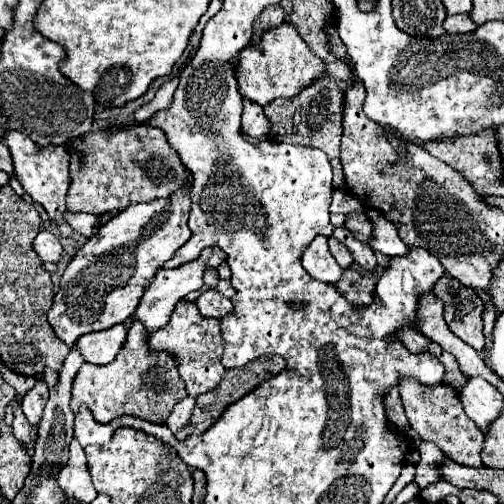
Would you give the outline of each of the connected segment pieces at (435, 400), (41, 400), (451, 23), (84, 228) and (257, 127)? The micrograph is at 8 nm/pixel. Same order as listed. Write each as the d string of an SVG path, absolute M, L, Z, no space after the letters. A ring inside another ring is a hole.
M401 379L399 381L399 393L401 401L407 413L407 419L411 423L411 429L423 439L435 443L451 461L481 467L481 449L483 449L483 433L475 427L475 423L465 415L463 405L459 401L459 395L447 387L421 387L415 379Z
M33 375L35 377L35 385L23 395L21 401L21 409L27 417L29 423L39 423L43 407L47 403L47 395L49 395L49 385L43 381L43 375Z
M449 15L443 21L443 29L447 33L471 33L477 29L477 25L469 19L469 15Z
M65 213L65 219L67 223L83 237L93 237L95 235L95 229L99 227L99 215L95 213Z
M243 99L243 119L241 119L241 129L245 135L261 139L267 137L271 131L271 121L263 113L263 107L257 103L251 103Z

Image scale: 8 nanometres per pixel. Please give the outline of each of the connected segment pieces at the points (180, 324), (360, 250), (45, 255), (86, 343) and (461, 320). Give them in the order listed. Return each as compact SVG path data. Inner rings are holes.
M181 299L171 315L171 321L165 327L161 327L159 331L151 333L151 337L149 337L149 345L153 351L165 349L179 359L179 373L181 373L181 379L187 383L187 393L191 397L211 391L223 379L225 367L221 365L221 355L223 355L225 343L223 343L219 323L221 321L215 317L211 317L211 319L203 317L193 301Z
M335 227L333 237L335 237L337 241L341 241L341 243L351 251L355 263L359 263L359 265L363 265L363 267L367 267L367 269L375 269L377 259L375 259L373 249L367 247L367 245L363 245L363 243L359 243L359 241L351 235L351 231L347 231L345 227Z
M41 231L33 241L33 249L43 263L59 263L65 253L59 237L55 237L51 231Z
M123 323L107 329L107 331L93 331L77 339L75 347L81 349L83 359L95 365L107 365L115 359L119 347L123 347L127 339L127 327Z
M443 275L435 283L433 293L445 303L443 315L449 329L475 351L483 351L483 301L475 295L475 291L463 287L459 281L451 281L449 275Z

